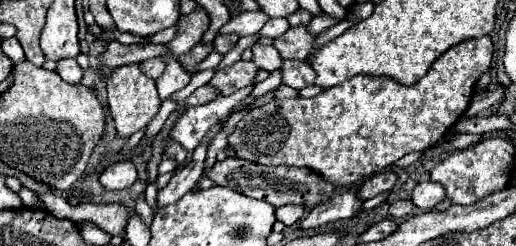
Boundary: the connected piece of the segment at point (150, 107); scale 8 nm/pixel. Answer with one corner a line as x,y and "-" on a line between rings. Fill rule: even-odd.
133,63
115,68
111,72
111,76
107,78
107,84
113,84
117,88
107,88
107,102
109,102
109,110
117,128
117,134
121,138
129,138
133,132
145,128
153,116
159,112
161,100
157,96
157,88
155,88
155,80
147,78
139,67
139,64

